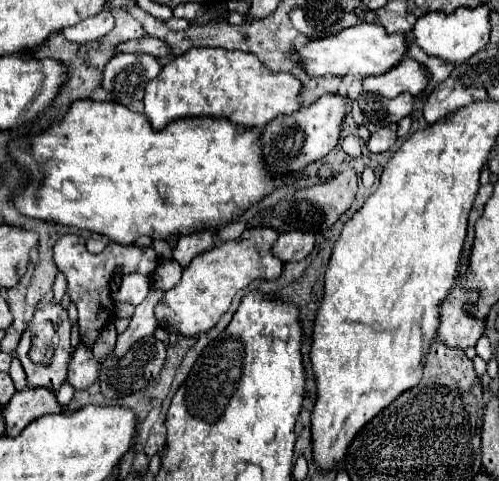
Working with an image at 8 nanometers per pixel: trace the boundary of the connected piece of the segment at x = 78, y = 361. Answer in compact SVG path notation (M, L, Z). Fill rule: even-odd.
M81 338L69 364L67 382L73 384L75 390L81 390L81 388L89 388L89 384L93 384L95 380L97 380L97 360L91 348L87 348L85 340Z

